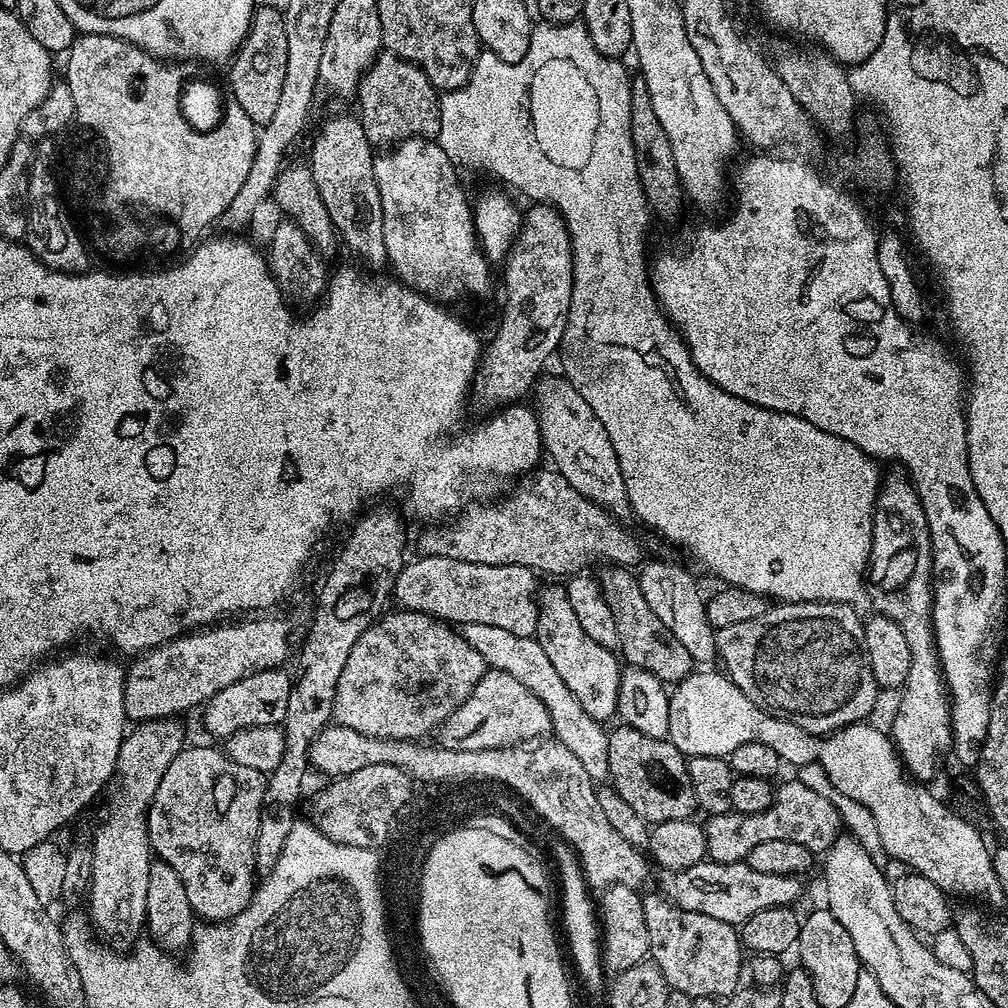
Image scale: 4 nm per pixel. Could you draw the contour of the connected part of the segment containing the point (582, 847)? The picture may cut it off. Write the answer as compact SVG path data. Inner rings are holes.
M335 722L324 728L308 745L308 762L316 768L324 778L339 778L354 774L354 770L363 770L366 766L398 766L413 781L434 786L461 786L469 782L495 781L504 788L511 790L520 797L529 809L537 812L545 825L557 828L570 843L573 844L575 855L578 857L584 879L593 889L603 890L621 884L639 889L640 884L648 880L648 864L645 853L637 845L626 842L610 822L606 822L606 814L602 814L602 806L598 806L596 797L597 785L586 774L582 762L566 750L566 746L555 742L536 742L531 746L513 746L511 748L495 748L494 750L450 750L443 746L430 748L427 743L411 740L387 740L386 738L370 738L366 734L358 734L358 730L350 730Z

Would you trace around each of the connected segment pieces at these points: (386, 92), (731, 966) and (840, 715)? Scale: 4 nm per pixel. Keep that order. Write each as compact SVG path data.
M384 50L360 79L358 119L376 150L391 149L412 137L436 138L440 135L440 98L441 93L418 66Z
M660 894L644 896L644 913L646 934L650 934L648 954L651 963L662 970L669 989L693 998L727 998L737 991L740 972L742 976L742 945L740 933L733 925L718 922L718 918L706 918L706 914L682 910Z
M834 602L777 603L775 606L769 607L766 614L761 614L758 618L750 618L750 622L734 622L725 628L715 629L716 654L719 667L724 675L734 682L734 686L738 686L738 690L742 690L742 694L746 694L746 698L750 698L750 702L754 702L754 706L758 706L766 714L770 714L779 720L794 722L794 726L798 726L804 732L813 734L839 732L841 728L847 728L849 724L867 721L871 717L868 715L871 714L872 707L876 704L876 695L878 695L874 674L870 670L866 670L865 665L862 663L864 625L860 615L861 613L857 609L848 604L835 604Z

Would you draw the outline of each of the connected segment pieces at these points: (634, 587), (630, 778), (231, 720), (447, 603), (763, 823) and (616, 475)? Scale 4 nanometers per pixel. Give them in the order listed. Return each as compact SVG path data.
M604 566L599 569L600 589L610 606L610 615L614 617L614 627L618 630L618 649L625 665L641 668L654 674L666 686L675 686L694 671L694 661L690 658L686 646L666 630L658 614L650 610L646 597L642 595L642 586L635 571L624 566Z
M619 727L608 732L610 787L622 794L622 799L649 825L695 817L698 809L685 756L667 738L646 738L646 734L638 730Z
M266 668L242 678L234 686L226 686L226 690L218 690L202 708L205 730L212 736L227 738L243 728L283 725L290 706L292 682L293 677L287 676L284 670Z
M421 555L420 560L409 559L398 574L394 589L394 600L401 609L410 612L424 612L436 620L443 620L453 626L478 622L482 626L499 626L510 630L510 634L535 636L540 605L538 603L537 573L526 566L482 566L478 562L458 562L445 556Z
M792 778L775 789L772 804L762 814L743 816L731 811L726 816L708 816L703 825L707 859L719 864L739 864L747 861L750 850L762 842L798 842L814 854L827 852L842 828L842 821L827 796L819 796L799 778Z
M559 375L546 376L535 385L534 411L540 424L540 443L547 459L548 456L552 459L551 467L560 472L578 494L590 498L590 502L602 506L617 518L631 517L633 511L628 505L626 482L622 482L618 454L614 454L606 426L602 426L598 414L590 410L590 402L582 398L580 390L569 380Z

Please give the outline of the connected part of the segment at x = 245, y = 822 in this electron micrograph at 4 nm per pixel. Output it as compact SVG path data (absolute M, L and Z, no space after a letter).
M185 746L174 762L166 766L166 774L162 774L162 782L158 782L158 790L148 811L148 841L153 853L166 861L178 878L182 878L192 911L204 922L234 918L252 901L252 893L258 884L254 854L266 783L265 773L250 770L250 766L238 766L238 762L216 748Z

